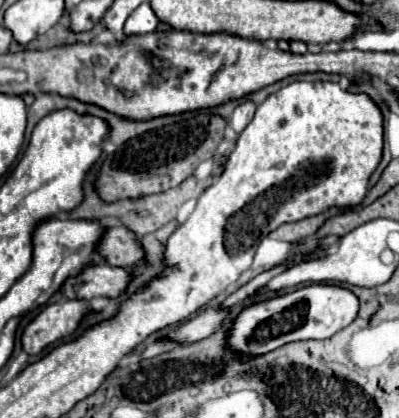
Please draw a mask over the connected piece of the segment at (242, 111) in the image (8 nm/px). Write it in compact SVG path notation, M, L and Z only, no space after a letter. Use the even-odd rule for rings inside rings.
M243 100L243 102L233 110L233 114L231 114L231 118L229 118L229 126L231 126L235 132L243 132L245 126L247 126L247 124L253 120L253 116L255 116L255 108L257 108L255 102Z

